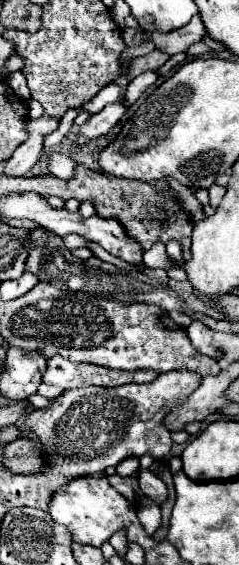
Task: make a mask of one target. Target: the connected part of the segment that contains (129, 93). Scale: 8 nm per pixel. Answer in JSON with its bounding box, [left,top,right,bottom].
[125,71,159,105]

